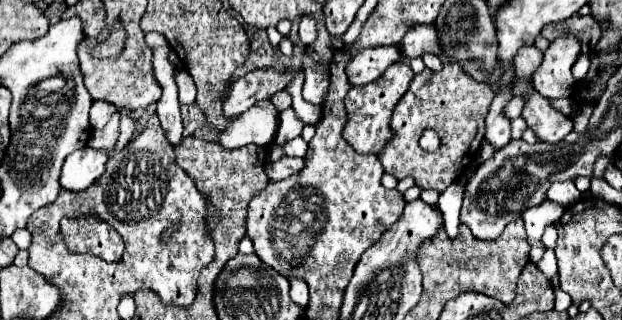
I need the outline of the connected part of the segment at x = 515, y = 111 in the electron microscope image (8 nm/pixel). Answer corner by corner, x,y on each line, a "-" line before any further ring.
517,96
517,98
511,98
511,102
505,106
503,114
513,120
513,118
521,116
521,110
523,110
523,100
519,100
519,96

